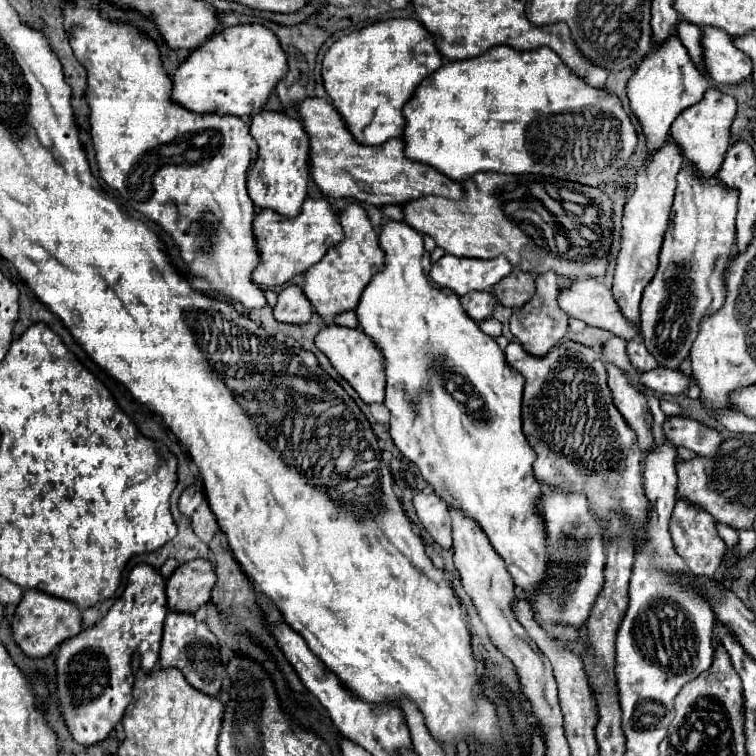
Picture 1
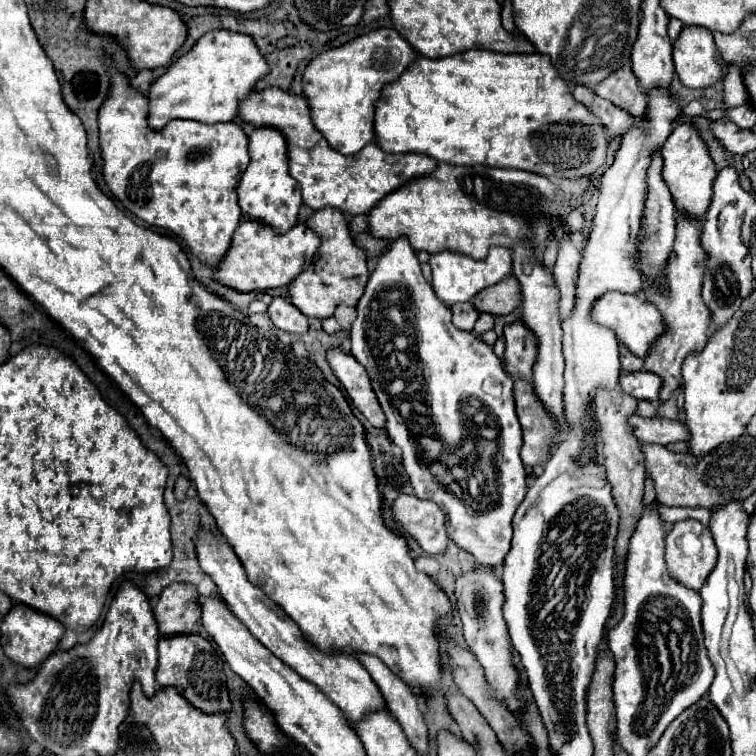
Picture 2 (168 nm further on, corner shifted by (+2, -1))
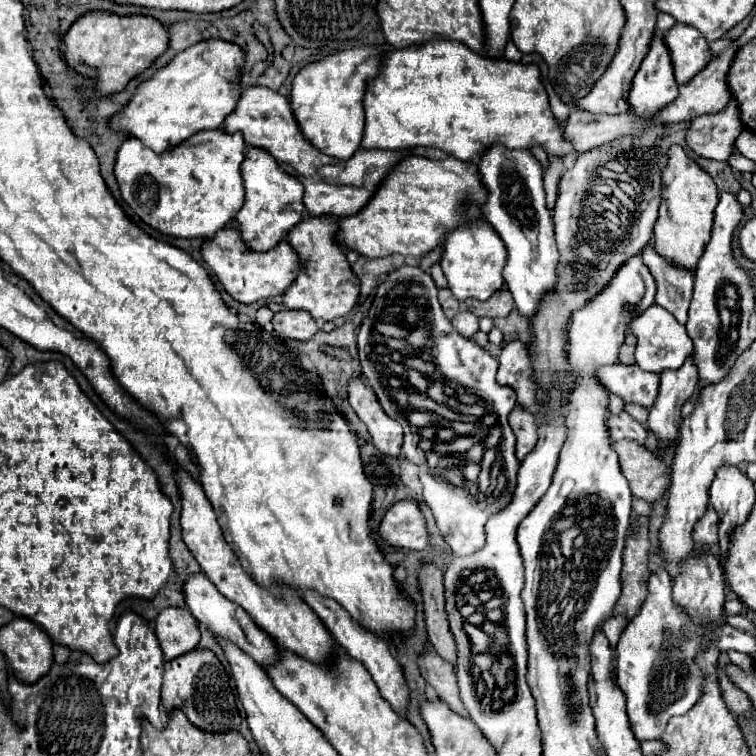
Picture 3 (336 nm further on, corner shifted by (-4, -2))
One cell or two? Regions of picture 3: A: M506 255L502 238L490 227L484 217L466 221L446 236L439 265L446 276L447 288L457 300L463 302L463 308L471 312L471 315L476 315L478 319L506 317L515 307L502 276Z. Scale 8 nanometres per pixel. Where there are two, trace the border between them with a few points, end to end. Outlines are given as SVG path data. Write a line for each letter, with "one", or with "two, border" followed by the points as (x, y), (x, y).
A: two, border (504, 287), (497, 289), (487, 299), (467, 298), (463, 303)

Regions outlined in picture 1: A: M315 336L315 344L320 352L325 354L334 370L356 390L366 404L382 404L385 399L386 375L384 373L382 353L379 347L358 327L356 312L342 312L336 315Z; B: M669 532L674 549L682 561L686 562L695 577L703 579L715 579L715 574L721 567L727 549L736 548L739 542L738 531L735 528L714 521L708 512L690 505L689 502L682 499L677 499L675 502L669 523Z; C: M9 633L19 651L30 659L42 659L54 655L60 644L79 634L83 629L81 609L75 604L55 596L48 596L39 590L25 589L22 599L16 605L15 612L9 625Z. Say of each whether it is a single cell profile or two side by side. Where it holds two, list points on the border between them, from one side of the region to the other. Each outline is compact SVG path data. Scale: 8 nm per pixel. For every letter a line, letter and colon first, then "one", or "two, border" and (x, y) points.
A: two, border (331, 323), (345, 327), (359, 328)
B: two, border (715, 521), (717, 534), (728, 547)
C: one

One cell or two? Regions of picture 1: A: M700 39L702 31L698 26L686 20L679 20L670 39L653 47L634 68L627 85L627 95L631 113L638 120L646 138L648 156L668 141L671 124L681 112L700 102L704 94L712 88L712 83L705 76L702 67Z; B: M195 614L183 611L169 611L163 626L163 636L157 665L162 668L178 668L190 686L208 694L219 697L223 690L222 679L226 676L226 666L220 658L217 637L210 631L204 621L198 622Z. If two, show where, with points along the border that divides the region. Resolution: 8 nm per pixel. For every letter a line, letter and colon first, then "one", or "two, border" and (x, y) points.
A: two, border (674, 34), (687, 51), (689, 58), (703, 73)
B: one

